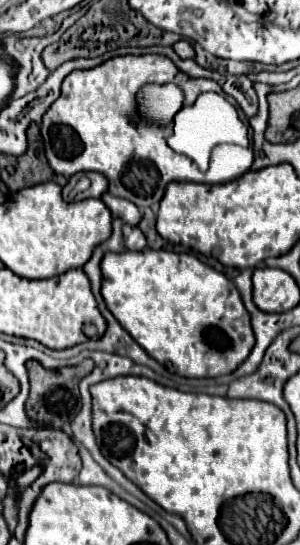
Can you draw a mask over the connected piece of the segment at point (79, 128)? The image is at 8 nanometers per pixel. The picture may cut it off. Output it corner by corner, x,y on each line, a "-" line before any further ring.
124,55
86,71
72,71
62,83
60,97
44,113
40,125
46,159
54,173
70,177
78,171
98,171
108,179
112,195
120,195
146,209
160,203
170,181
226,183
250,169
254,161
252,151
212,151
210,169
202,173
192,159
184,159
184,155
176,155
168,147
166,137
172,133
172,123
168,127
130,125
126,115
140,89
150,83
178,85
184,93
184,105
192,105
204,91
224,93
212,79
194,79
178,71
164,55

